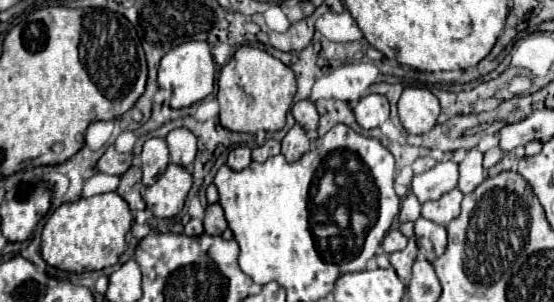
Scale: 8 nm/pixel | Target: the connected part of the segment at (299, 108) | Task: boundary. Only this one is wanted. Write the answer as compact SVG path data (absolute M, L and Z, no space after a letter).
M309 99L305 101L297 101L293 105L293 117L295 121L305 129L305 131L311 131L311 129L317 129L317 123L319 123L319 113L317 113L317 107L315 103L311 103Z

